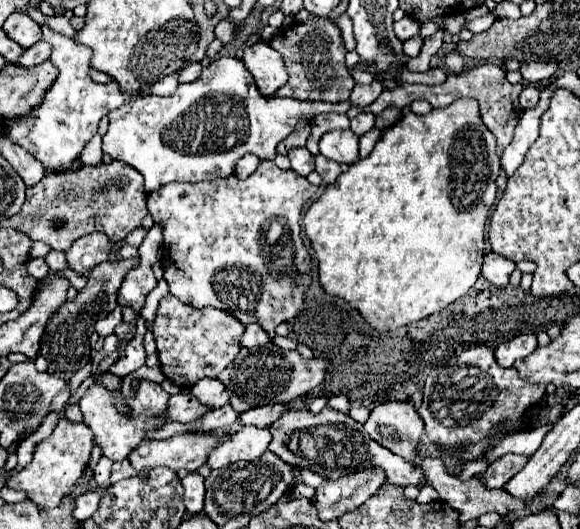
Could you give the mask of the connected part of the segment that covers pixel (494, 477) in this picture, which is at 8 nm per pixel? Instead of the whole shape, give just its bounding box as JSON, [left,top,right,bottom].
[486,455,528,489]

